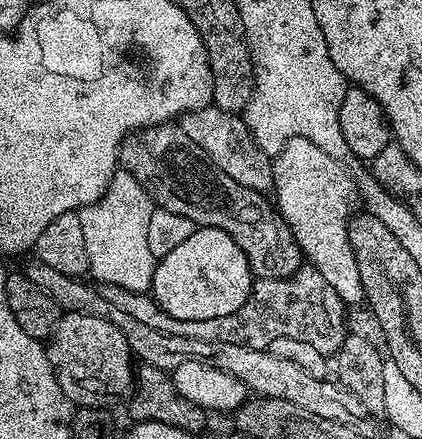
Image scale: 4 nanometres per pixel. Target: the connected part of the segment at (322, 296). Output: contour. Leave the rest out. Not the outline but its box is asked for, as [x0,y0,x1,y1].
[101,267,348,355]

